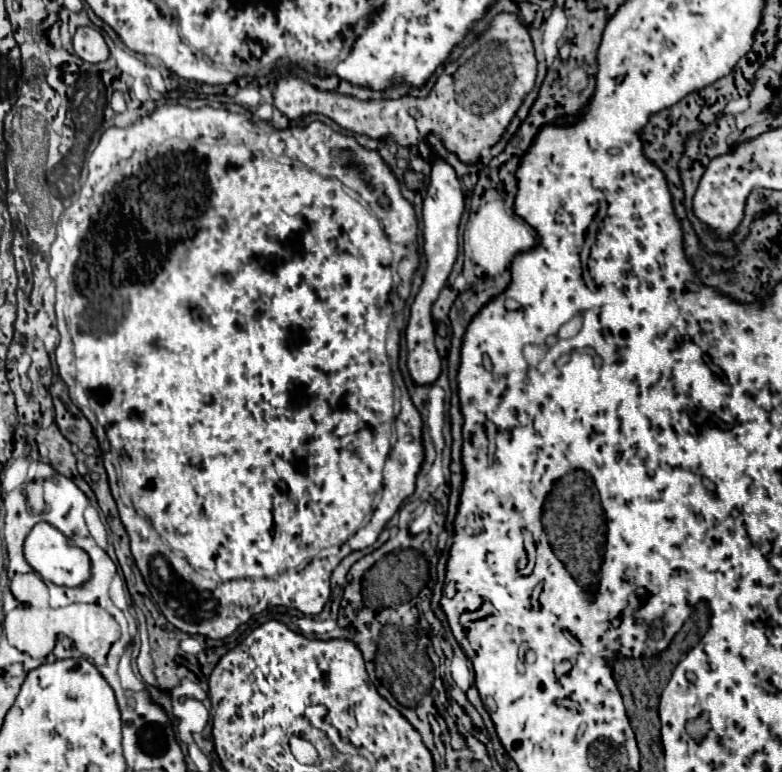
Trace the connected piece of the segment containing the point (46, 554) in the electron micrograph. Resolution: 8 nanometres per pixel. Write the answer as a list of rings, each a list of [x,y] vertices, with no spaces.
[[[47,522],[35,524],[25,538],[25,560],[33,566],[35,572],[41,574],[43,580],[49,580],[57,586],[83,586],[91,578],[89,554],[83,548],[69,544],[69,538]]]

